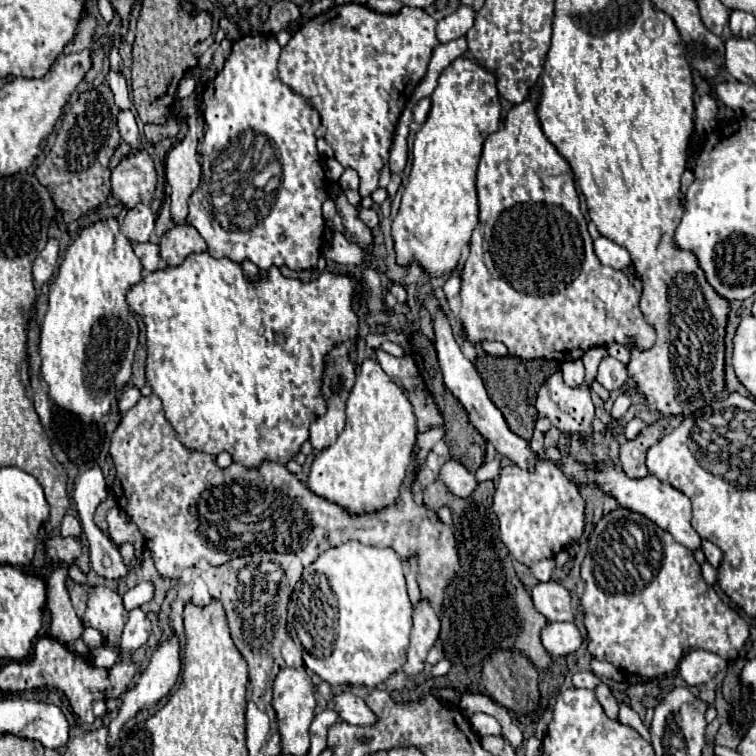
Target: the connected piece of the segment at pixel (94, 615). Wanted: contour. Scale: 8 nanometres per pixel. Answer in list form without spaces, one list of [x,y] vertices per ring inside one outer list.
[[[96,586],[90,592],[88,608],[82,616],[82,624],[100,630],[108,648],[118,648],[126,620],[128,620],[128,612],[122,606],[122,598],[114,590]]]

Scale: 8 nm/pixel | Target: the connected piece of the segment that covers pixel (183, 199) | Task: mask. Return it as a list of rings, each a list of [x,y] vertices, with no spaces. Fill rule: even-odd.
[[[201,118],[188,120],[186,138],[173,146],[166,156],[166,182],[172,188],[170,214],[174,224],[184,224],[188,216],[188,198],[200,182],[200,162],[198,162],[198,135],[204,134]]]

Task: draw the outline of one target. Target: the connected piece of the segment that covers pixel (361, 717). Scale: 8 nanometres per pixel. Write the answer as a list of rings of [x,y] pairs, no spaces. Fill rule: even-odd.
[[[340,692],[332,694],[332,710],[338,712],[340,720],[356,726],[368,726],[376,722],[376,716],[366,706],[366,702],[352,692]]]

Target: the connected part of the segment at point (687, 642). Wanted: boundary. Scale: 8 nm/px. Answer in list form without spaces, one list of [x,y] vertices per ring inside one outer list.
[[[628,508],[604,514],[588,540],[588,552],[580,566],[576,594],[582,606],[582,624],[588,634],[586,648],[596,660],[606,660],[616,668],[644,678],[664,676],[676,670],[682,656],[692,648],[714,652],[726,660],[736,660],[749,638],[746,620],[720,600],[716,590],[702,578],[694,552],[678,544],[672,534],[656,526],[646,516]]]

